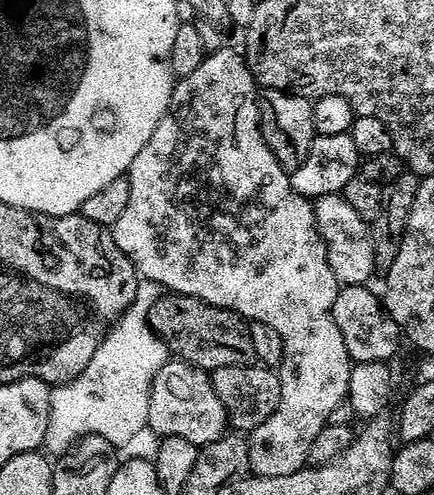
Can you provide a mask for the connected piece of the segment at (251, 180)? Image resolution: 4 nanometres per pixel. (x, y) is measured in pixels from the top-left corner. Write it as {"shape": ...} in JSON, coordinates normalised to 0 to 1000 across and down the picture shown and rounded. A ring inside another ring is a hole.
{"shape":[[[509,97],[465,121],[438,154],[412,160],[396,176],[396,200],[387,222],[373,234],[364,259],[336,283],[327,307],[309,315],[290,354],[300,372],[300,404],[281,436],[272,436],[267,451],[253,459],[256,487],[267,491],[267,501],[286,513],[286,519],[304,527],[306,547],[369,578],[380,578],[380,588],[408,598],[461,602],[477,618],[505,618],[525,630],[541,630],[551,640],[574,653],[601,651],[622,655],[641,679],[650,679],[654,697],[654,723],[645,729],[641,754],[645,760],[645,806],[641,824],[594,865],[585,865],[569,879],[571,903],[576,905],[576,952],[594,966],[629,966],[631,962],[668,962],[677,954],[703,947],[710,933],[710,915],[728,885],[749,875],[747,859],[756,842],[781,824],[802,802],[802,778],[806,776],[806,752],[816,737],[811,721],[802,715],[797,687],[788,687],[788,671],[779,671],[779,655],[770,655],[765,616],[788,584],[788,572],[770,558],[770,549],[756,531],[756,497],[747,491],[747,475],[737,471],[733,442],[719,426],[721,410],[698,400],[673,376],[666,345],[654,343],[641,331],[641,323],[613,291],[613,283],[599,265],[599,210],[594,204],[594,176],[585,154],[576,145],[571,127],[560,107],[541,109],[528,97]]]}

